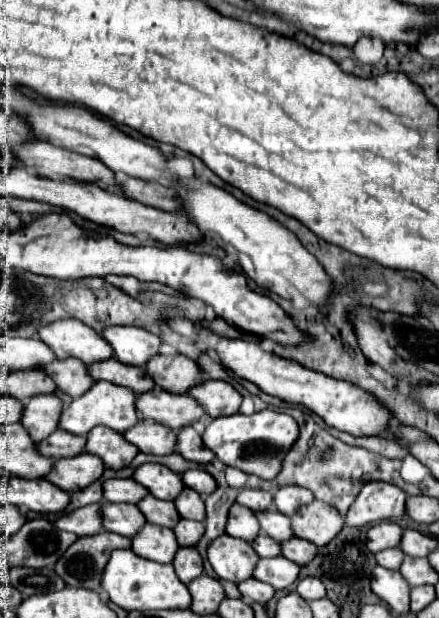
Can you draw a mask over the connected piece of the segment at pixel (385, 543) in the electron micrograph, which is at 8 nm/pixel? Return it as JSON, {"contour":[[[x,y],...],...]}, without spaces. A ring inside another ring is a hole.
{"contour":[[[379,522],[375,526],[369,528],[367,532],[367,546],[369,550],[375,554],[375,552],[381,552],[381,550],[387,550],[387,548],[395,548],[401,540],[401,534],[403,534],[403,528],[395,522]]]}

